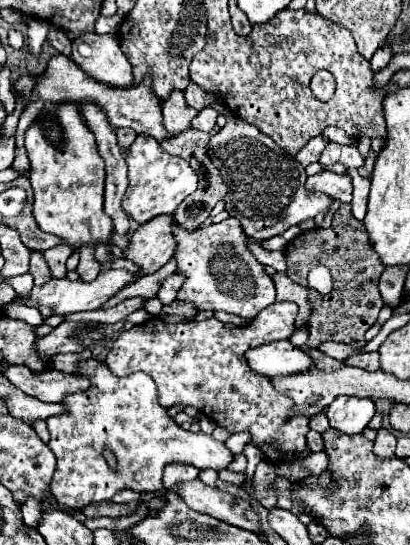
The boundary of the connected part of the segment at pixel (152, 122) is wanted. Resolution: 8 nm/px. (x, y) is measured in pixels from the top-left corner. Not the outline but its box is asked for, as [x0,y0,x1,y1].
[16,54,172,142]

